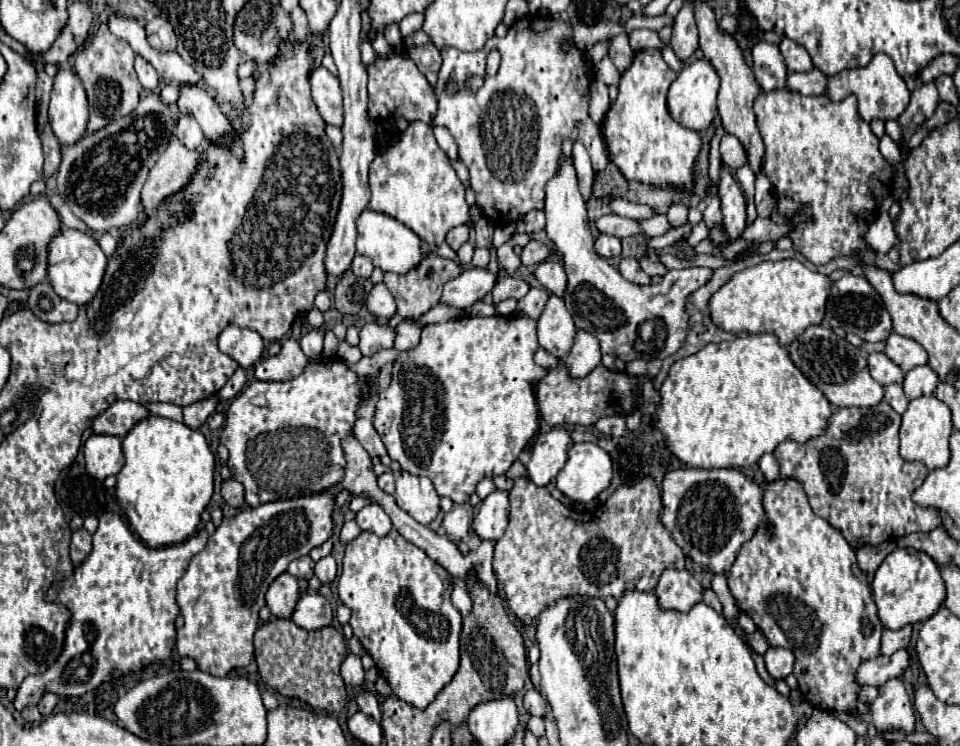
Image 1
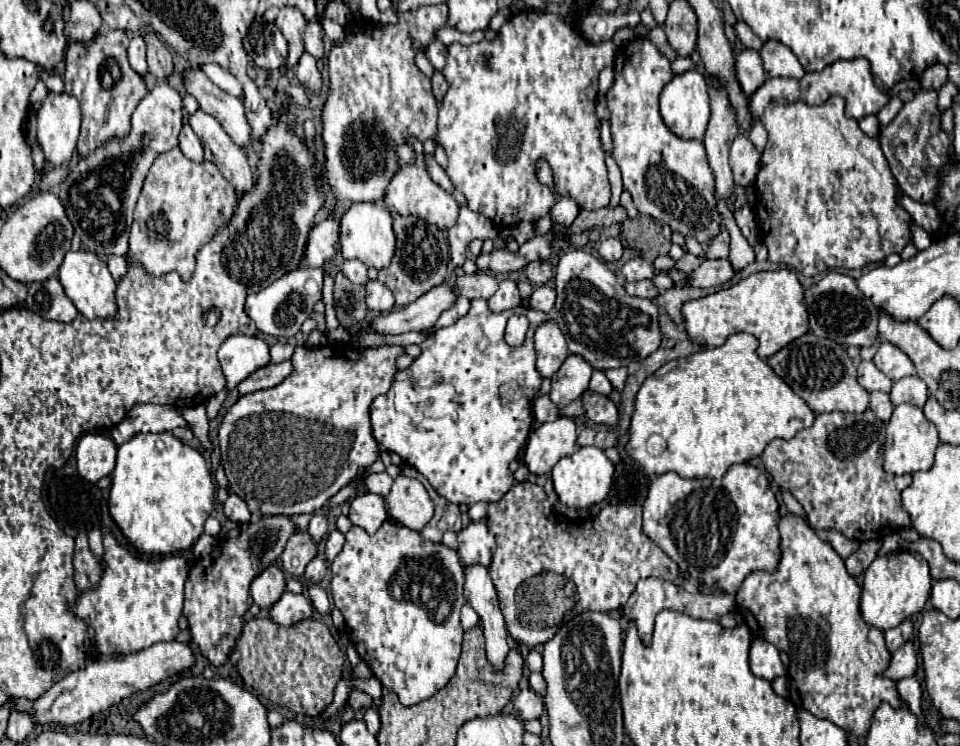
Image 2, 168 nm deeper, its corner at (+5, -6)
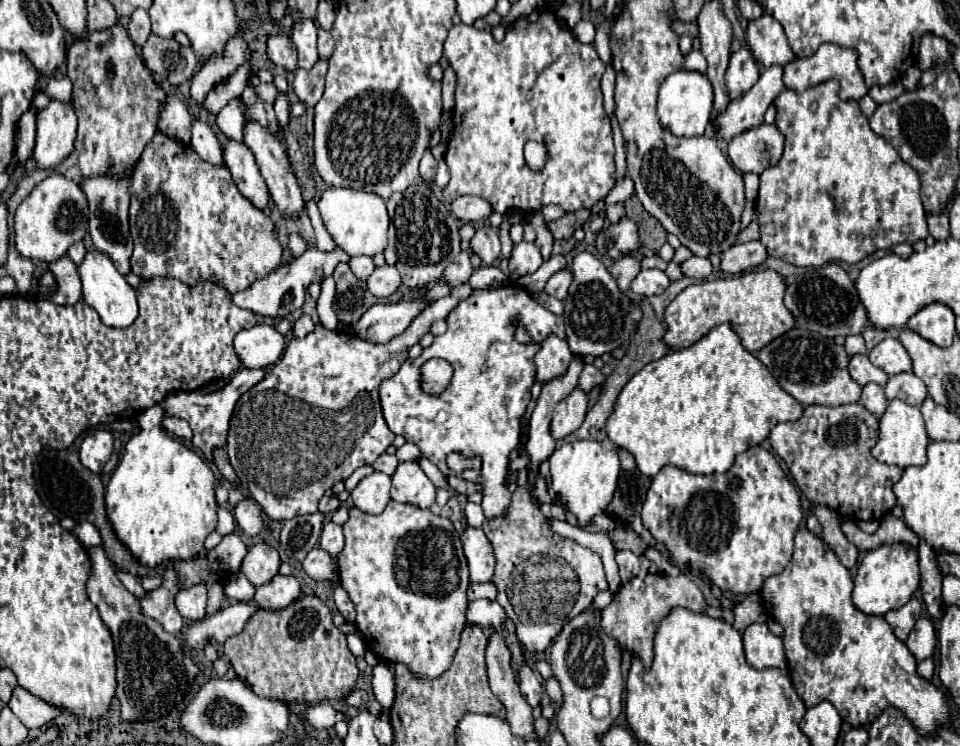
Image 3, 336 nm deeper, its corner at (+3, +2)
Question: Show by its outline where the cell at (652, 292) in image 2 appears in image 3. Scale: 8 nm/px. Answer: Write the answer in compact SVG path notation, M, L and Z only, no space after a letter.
M641 270L637 278L631 282L631 290L639 296L655 296L663 294L665 288L671 284L665 272L661 270Z

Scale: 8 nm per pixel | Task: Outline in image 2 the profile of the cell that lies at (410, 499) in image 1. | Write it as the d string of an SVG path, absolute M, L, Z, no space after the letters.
M395 478L393 488L385 500L389 506L389 516L411 530L423 530L423 526L433 516L433 502L425 486L415 478Z

